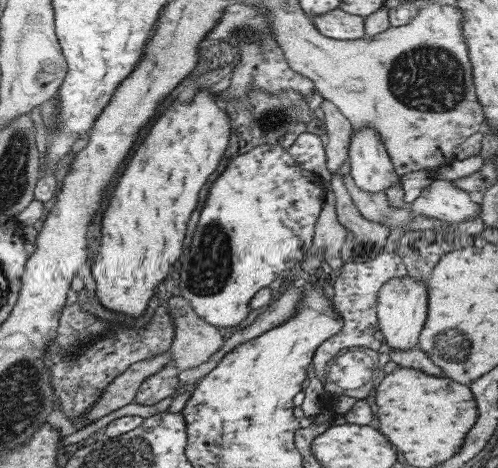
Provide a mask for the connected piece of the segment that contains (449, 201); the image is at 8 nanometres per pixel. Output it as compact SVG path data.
M441 178L431 181L406 207L413 214L453 224L479 217L479 203L471 201L468 190Z

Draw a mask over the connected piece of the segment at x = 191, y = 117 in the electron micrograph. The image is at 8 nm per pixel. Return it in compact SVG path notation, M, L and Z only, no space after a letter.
M201 90L195 93L189 104L173 104L154 120L147 136L137 146L131 160L125 164L121 176L115 180L111 197L101 217L99 251L87 272L95 282L94 295L99 304L105 310L123 314L131 320L145 314L147 302L155 294L157 286L171 272L173 262L179 260L189 214L197 208L199 192L217 168L219 158L227 148L229 116L225 116L225 105L220 103L217 94Z

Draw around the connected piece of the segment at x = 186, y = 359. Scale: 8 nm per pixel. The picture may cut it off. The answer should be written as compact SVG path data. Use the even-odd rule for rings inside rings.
M181 295L167 300L165 312L174 322L174 338L169 353L171 354L172 365L180 372L199 367L201 364L208 362L211 354L218 353L219 346L223 344L223 338L219 336L219 332L213 326L201 321L194 314L190 304L181 298Z

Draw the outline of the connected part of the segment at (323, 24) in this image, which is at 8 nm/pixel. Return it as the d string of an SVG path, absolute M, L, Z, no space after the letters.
M339 7L310 19L319 34L333 40L347 41L363 38L363 17L347 14Z

